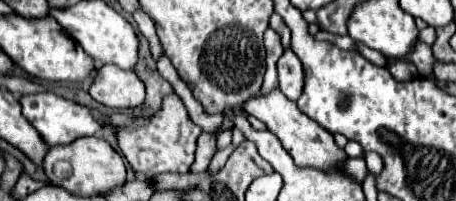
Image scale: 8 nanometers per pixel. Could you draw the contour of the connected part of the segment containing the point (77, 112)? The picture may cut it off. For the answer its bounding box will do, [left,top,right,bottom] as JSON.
[21,93,101,145]

